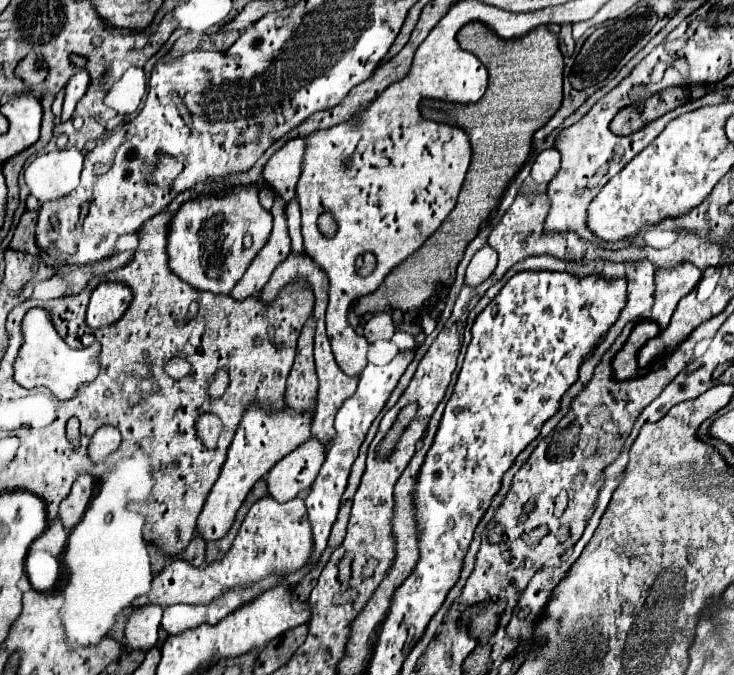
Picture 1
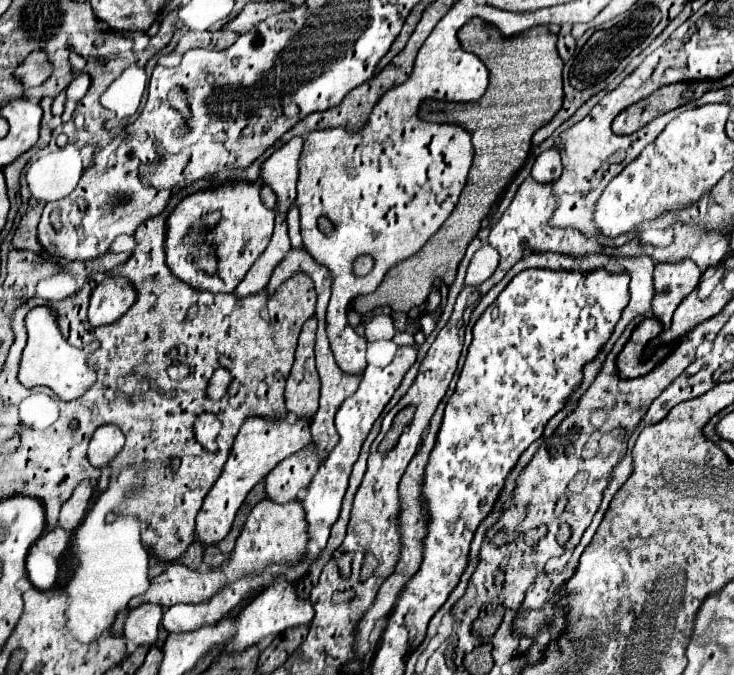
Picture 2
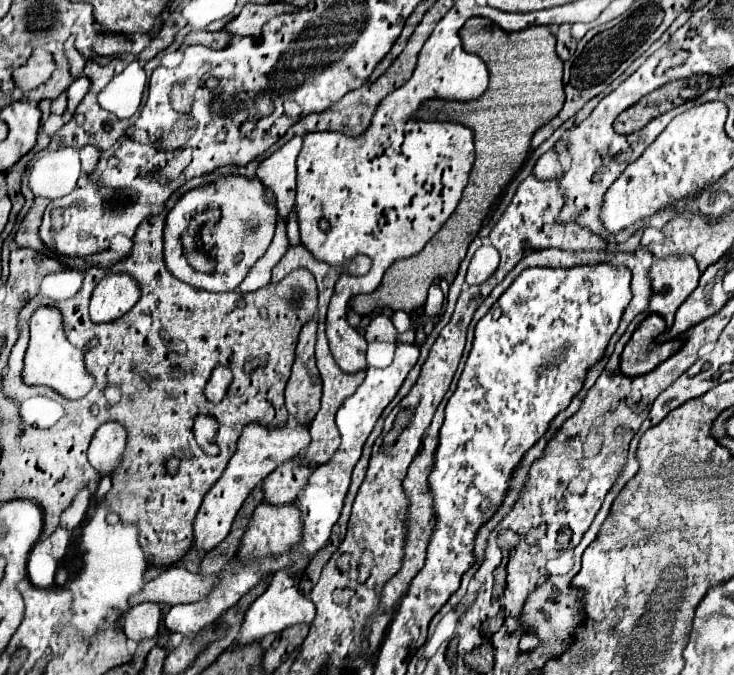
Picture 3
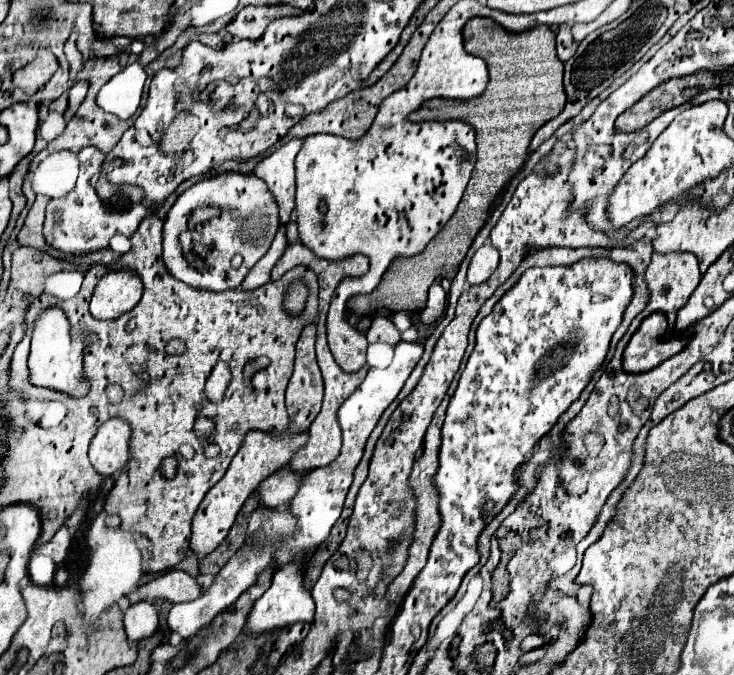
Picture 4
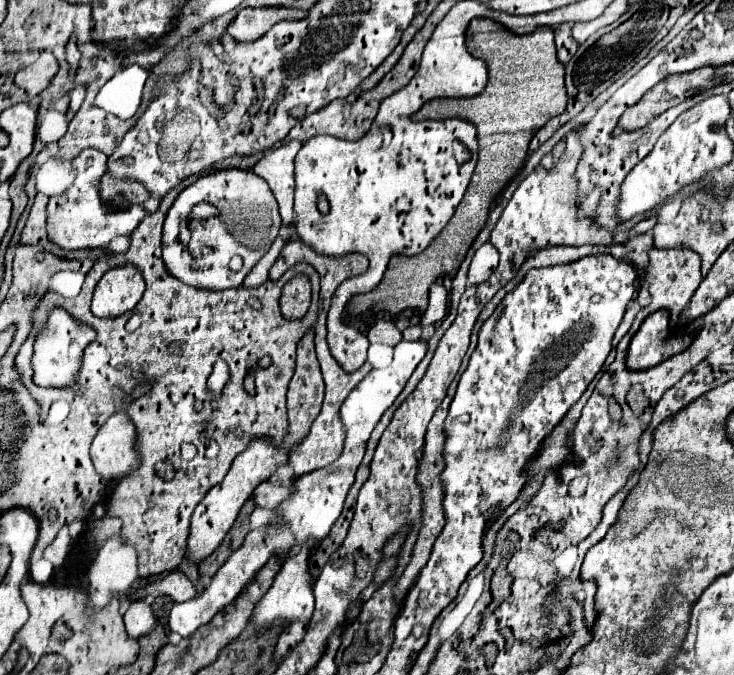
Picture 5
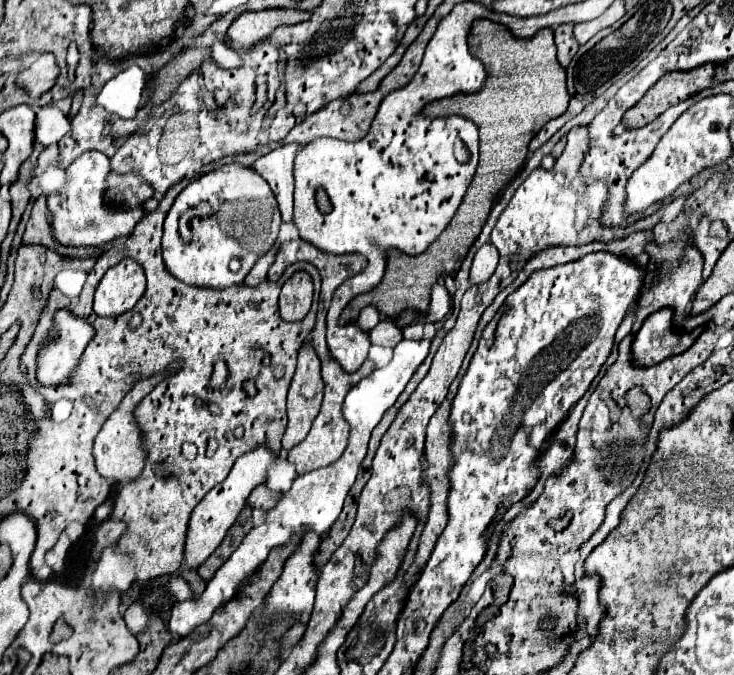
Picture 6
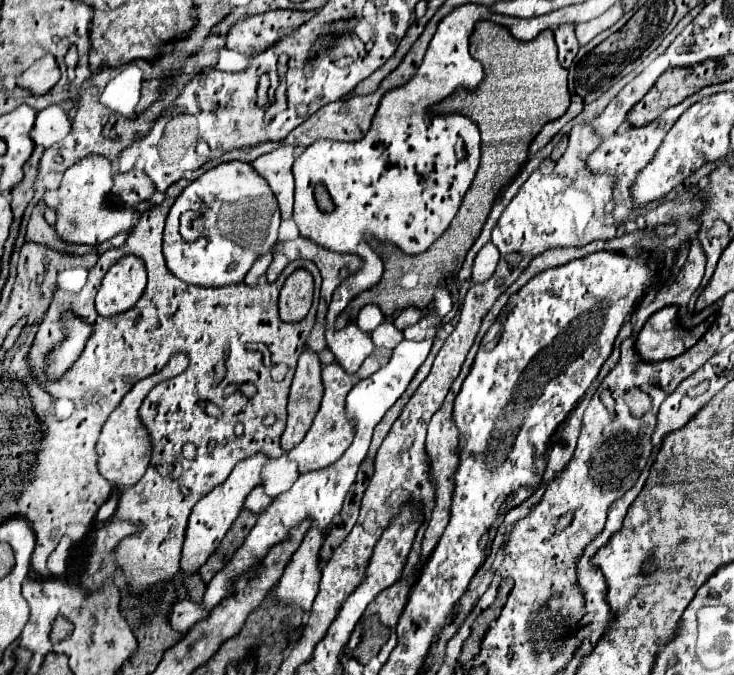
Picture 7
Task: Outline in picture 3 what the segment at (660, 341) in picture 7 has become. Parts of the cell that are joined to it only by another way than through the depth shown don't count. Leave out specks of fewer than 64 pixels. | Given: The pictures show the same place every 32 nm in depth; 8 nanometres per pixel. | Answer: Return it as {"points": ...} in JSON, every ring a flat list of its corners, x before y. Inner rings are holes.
{"points":[[650,314,632,334,620,356,620,370,624,376,642,376,654,370,660,362,672,356,680,346,682,338,660,342,660,334,666,330,666,324,660,316]]}

